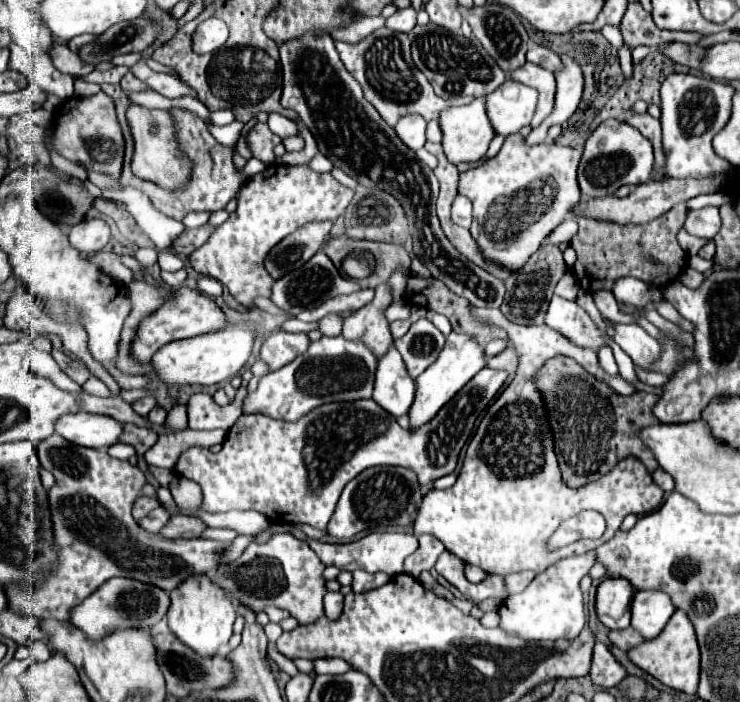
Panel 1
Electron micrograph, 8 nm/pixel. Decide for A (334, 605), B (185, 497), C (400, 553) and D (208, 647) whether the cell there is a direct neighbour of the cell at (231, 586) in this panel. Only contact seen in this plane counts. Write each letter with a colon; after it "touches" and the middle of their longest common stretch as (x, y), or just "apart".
A: touches (322, 603)
B: apart
C: touches (315, 554)
D: touches (223, 590)

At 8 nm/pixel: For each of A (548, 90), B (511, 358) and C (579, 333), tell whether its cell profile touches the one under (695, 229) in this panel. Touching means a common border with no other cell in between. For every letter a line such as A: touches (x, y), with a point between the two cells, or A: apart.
A: apart
B: apart
C: apart

